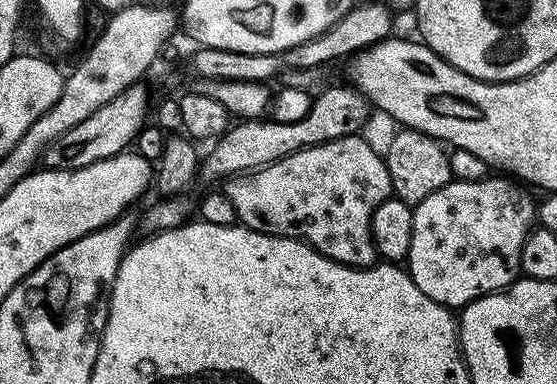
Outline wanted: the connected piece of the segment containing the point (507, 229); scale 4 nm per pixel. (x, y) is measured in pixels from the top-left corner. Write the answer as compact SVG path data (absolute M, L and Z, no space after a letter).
M487 175L476 183L451 179L443 189L432 191L428 199L413 206L412 247L408 247L404 265L416 287L428 299L447 307L465 307L477 297L497 293L514 284L520 273L520 251L536 221L536 201L525 193L527 190L521 184L505 179L510 180L502 175Z

